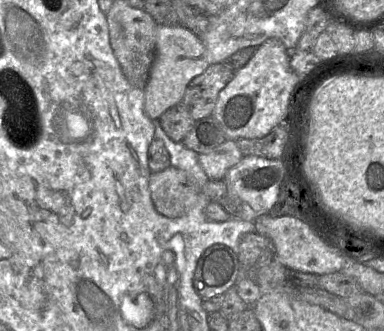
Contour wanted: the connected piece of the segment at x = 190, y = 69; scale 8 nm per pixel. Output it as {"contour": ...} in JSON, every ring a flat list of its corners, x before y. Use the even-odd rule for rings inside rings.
{"contour":[[157,25,156,54,144,88,144,110,151,120,159,119,172,106,182,102,189,83,209,66,201,39,184,26]]}

